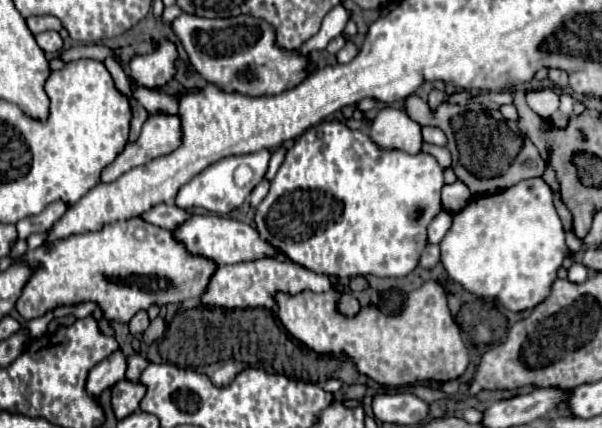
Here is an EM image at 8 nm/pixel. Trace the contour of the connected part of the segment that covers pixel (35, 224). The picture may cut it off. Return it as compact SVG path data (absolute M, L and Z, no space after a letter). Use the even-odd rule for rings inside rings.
M52 202L42 214L36 216L28 216L22 218L16 226L18 226L18 238L26 240L30 234L42 234L48 232L52 228L54 222L58 222L58 218L62 218L62 214L68 210L68 206L64 202Z

